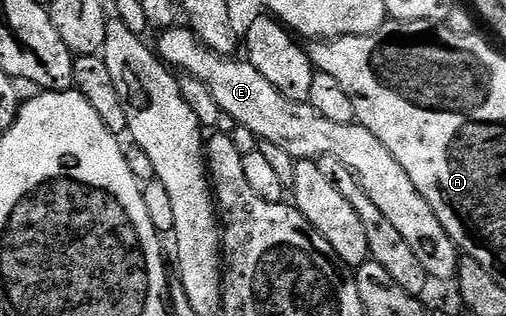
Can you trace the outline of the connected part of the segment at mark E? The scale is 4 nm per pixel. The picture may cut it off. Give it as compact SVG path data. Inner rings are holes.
M172 27L158 34L158 56L172 70L182 71L203 83L209 89L209 95L217 99L217 107L224 118L232 117L235 125L253 131L259 141L274 143L297 159L332 157L345 163L345 167L349 167L352 175L359 180L365 195L373 199L377 211L381 211L383 218L397 227L401 239L405 239L413 255L421 259L421 267L425 267L428 278L447 281L458 274L460 250L451 242L445 227L441 227L441 219L433 215L433 207L425 203L421 191L417 191L409 175L405 175L405 167L393 159L385 143L381 143L373 131L358 123L333 123L317 115L317 111L313 111L306 101L294 101L281 95L281 91L277 91L277 87L273 87L273 83L269 83L269 79L265 79L265 75L261 75L261 71L257 71L250 61L234 61L234 56L214 53L190 28L179 28Z

